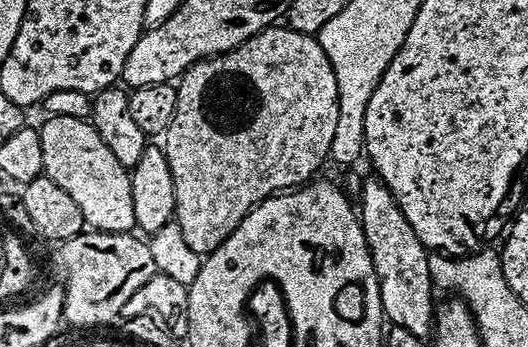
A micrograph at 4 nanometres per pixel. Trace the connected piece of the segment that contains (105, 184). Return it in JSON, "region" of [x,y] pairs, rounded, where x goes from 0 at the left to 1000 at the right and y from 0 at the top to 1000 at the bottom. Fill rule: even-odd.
{"region":[[[89,334],[87,352],[76,360],[80,421],[83,424],[83,499],[136,562],[136,576],[152,597],[163,648],[188,671],[244,671],[256,657],[254,611],[250,608],[250,550],[246,504],[227,470],[220,470],[220,447],[205,435],[197,401],[178,375],[169,346],[152,340]]]}

